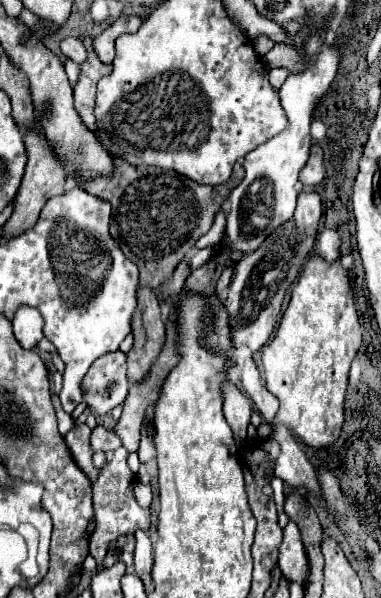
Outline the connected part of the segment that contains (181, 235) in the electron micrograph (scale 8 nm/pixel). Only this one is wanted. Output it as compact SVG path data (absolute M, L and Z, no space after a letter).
M116 158L114 164L114 176L98 176L82 188L112 204L110 234L122 252L140 268L140 286L144 288L160 286L168 274L174 272L194 242L210 230L222 204L228 200L228 192L244 178L242 160L234 164L232 180L220 186L200 186L178 172L154 166L130 166L120 158Z

